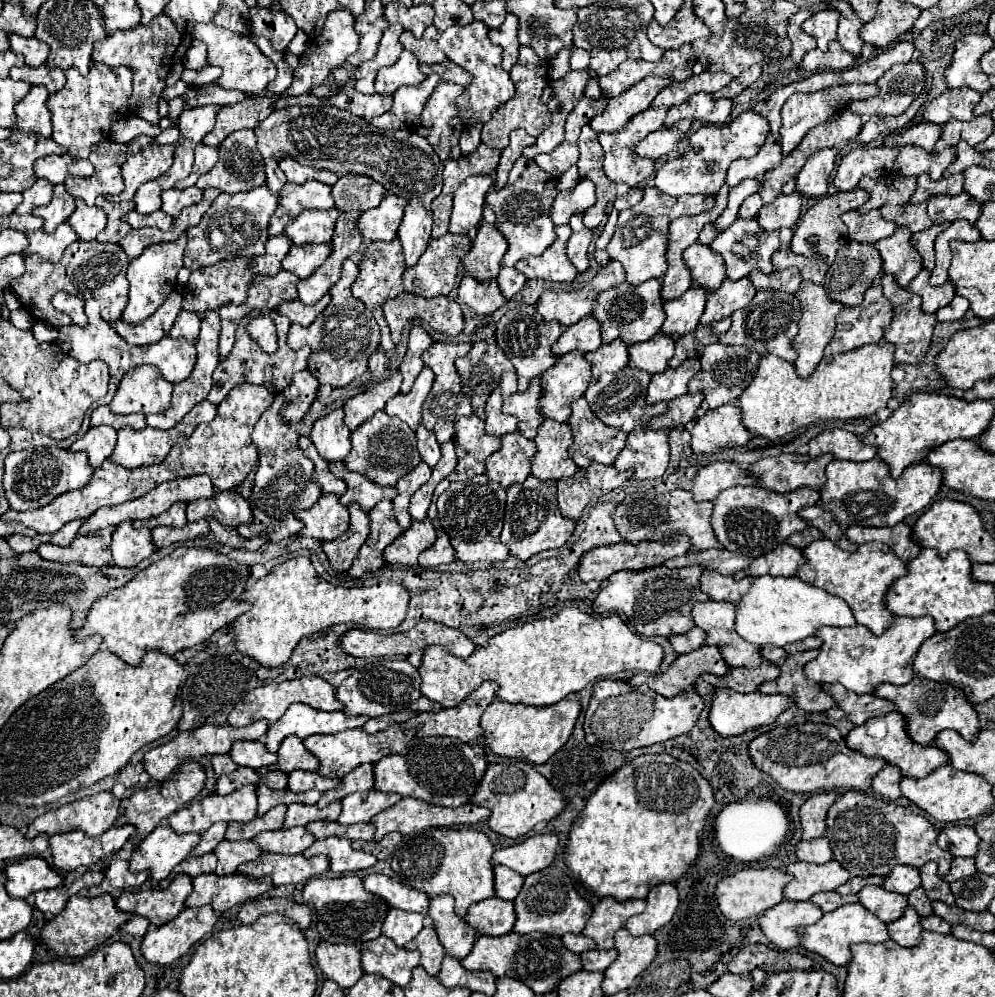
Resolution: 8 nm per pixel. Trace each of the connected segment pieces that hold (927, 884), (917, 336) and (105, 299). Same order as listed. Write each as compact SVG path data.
M929 861L919 871L921 871L921 881L923 881L921 887L927 891L931 901L943 901L947 905L955 905L955 897L953 897L953 893L949 889L949 883L939 877L935 861Z
M881 275L883 277L883 293L891 299L893 303L893 321L889 325L889 329L885 331L885 339L895 345L895 363L901 365L901 363L919 363L923 359L923 355L927 353L929 349L929 343L931 343L931 335L933 335L933 329L937 325L935 321L935 315L927 315L921 311L921 301L917 295L909 293L907 289L901 289L893 283L887 283L887 279L893 279L889 275Z
M75 241L71 243L59 263L47 263L39 257L31 255L25 259L25 273L11 281L11 291L21 301L21 307L41 323L47 323L55 329L63 325L71 325L73 319L67 313L57 311L51 305L51 299L57 291L65 291L69 295L77 295L85 299L85 295L101 295L101 313L105 321L115 323L119 319L119 313L123 311L123 305L127 303L127 257L123 249L115 243L99 243L99 241Z

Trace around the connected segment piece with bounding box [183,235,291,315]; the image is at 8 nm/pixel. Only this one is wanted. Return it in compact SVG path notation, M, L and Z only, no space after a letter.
M279 235L279 237L269 237L267 243L267 253L263 257L253 257L253 259L239 259L239 261L219 261L211 267L205 269L197 269L191 273L189 283L185 285L185 293L183 293L183 309L185 311L193 311L203 315L205 311L215 311L221 305L233 303L239 305L247 299L249 287L253 285L253 281L261 275L275 275L281 271L281 259L289 253L291 249L291 239L287 235Z

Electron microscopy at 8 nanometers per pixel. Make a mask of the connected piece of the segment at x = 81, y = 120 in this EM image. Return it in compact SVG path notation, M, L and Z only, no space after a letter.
M95 63L87 77L79 75L77 69L67 69L65 87L47 99L47 109L51 111L53 141L67 149L75 159L87 159L91 147L109 137L109 129L127 113L127 99L131 95L131 71L111 69L107 65Z

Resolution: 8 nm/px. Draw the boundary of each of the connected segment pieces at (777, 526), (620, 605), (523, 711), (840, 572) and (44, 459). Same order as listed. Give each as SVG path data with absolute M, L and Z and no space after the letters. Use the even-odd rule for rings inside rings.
M731 487L713 501L715 535L729 551L737 551L747 557L761 557L767 555L771 549L783 545L785 539L793 533L809 527L809 523L799 515L799 511L803 507L819 503L819 491L813 487L799 487L789 493L775 493L763 487Z
M665 565L651 567L643 571L619 571L609 577L609 583L597 595L593 609L597 613L619 613L625 615L637 633L655 637L671 637L675 633L687 633L695 627L691 609L695 603L703 603L709 599L707 593L701 591L701 575L703 567L683 567L669 569Z
M497 699L483 713L481 725L485 729L485 741L493 753L541 765L549 761L549 757L555 755L567 743L567 739L573 733L579 711L581 711L579 701L571 701L571 699L561 699L551 707L513 705Z
M819 539L819 541L813 541L807 549L803 549L803 553L807 563L803 565L803 569L799 569L797 573L799 579L815 587L821 587L833 595L843 597L849 603L857 623L863 623L875 635L881 635L893 623L895 615L887 609L885 597L887 597L887 589L891 587L891 581L907 573L907 563L899 559L889 545L865 543L855 553L849 553L839 549L829 539Z
M37 447L15 451L5 457L5 475L3 487L9 507L15 511L29 511L49 505L55 497L71 489L81 489L91 479L93 469L87 465L85 453L71 453L69 449L59 447Z

